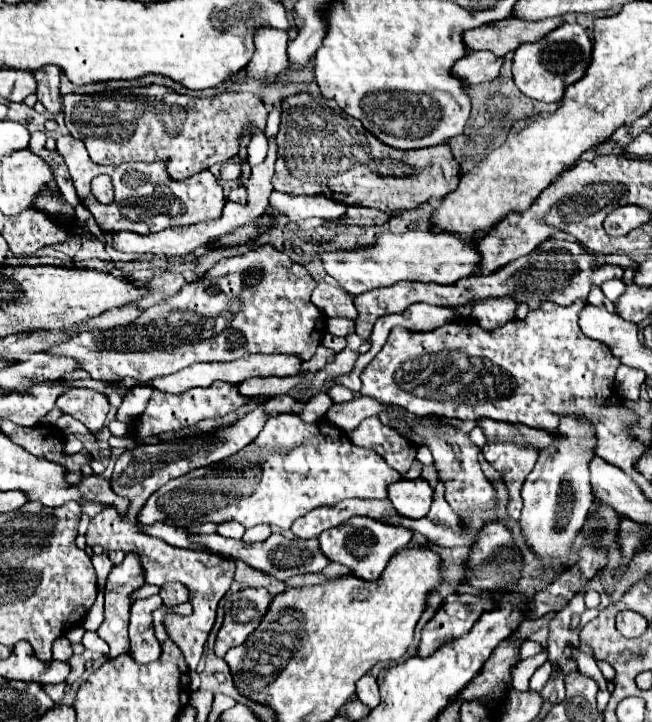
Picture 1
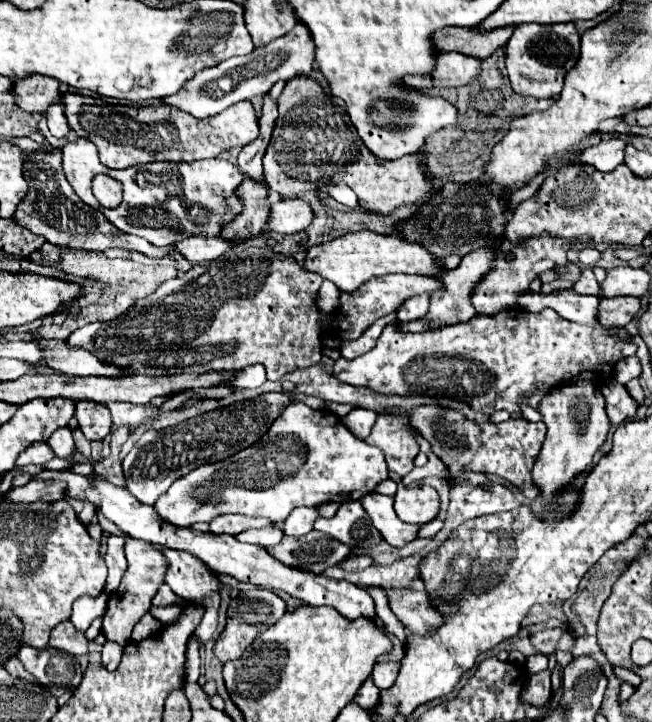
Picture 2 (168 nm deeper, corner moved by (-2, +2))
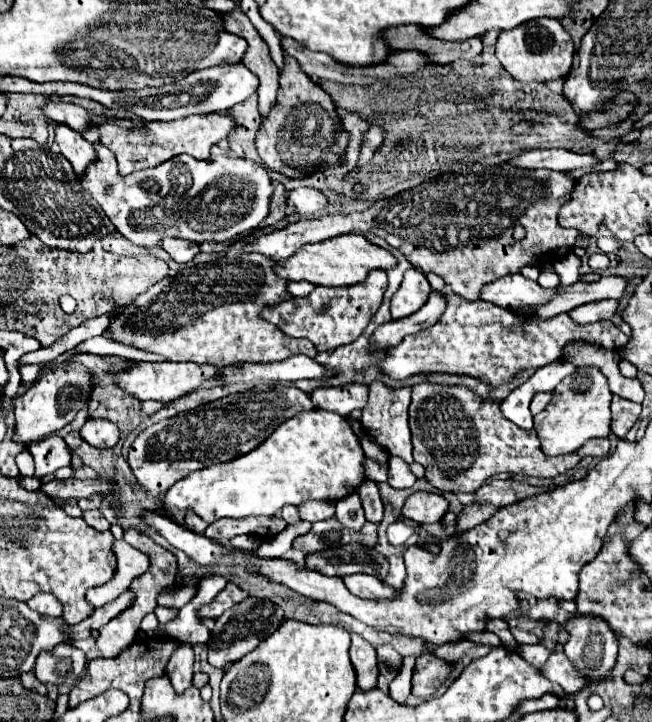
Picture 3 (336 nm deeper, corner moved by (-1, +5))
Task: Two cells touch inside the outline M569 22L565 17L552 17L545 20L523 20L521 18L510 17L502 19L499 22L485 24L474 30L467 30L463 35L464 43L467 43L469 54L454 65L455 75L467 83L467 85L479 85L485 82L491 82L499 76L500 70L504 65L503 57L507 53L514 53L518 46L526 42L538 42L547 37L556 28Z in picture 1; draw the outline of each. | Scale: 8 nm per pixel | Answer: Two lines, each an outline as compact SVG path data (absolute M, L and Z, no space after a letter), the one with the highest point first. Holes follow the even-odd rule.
M510 17L467 30L463 38L469 51L489 51L496 56L504 57L507 53L514 53L518 46L526 42L542 40L567 22L569 20L565 17L534 21Z
M469 51L465 58L454 65L455 75L467 83L467 85L479 85L491 82L499 76L504 65L504 59L489 51Z

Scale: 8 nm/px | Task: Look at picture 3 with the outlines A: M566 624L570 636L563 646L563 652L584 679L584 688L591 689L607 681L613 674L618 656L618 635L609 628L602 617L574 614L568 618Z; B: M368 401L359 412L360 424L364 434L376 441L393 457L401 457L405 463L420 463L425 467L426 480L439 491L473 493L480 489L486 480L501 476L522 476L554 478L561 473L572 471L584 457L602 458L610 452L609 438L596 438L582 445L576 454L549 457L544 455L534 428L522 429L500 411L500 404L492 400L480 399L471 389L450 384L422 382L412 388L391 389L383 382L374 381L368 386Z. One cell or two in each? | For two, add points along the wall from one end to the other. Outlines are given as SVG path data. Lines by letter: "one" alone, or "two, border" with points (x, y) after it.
A: one
B: two, border (412, 388), (410, 390), (411, 397), (407, 413), (412, 457), (414, 460)

